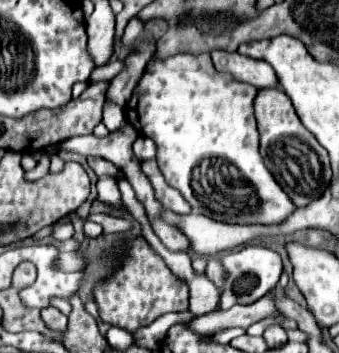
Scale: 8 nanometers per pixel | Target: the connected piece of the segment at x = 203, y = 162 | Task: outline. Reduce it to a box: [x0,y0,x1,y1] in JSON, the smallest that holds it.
[124,53,296,225]

